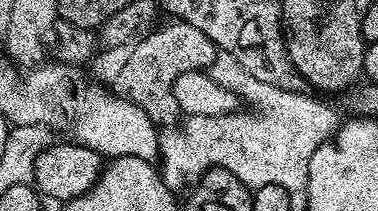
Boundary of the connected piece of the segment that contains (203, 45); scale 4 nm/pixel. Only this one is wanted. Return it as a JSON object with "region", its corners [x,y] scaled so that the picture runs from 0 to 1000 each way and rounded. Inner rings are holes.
{"region":[[[468,90],[447,109],[452,118],[429,118],[421,137],[399,133],[378,152],[341,218],[344,256],[325,280],[323,313],[302,365],[304,408],[299,403],[312,455],[333,460],[360,507],[370,507],[421,602],[458,597],[474,569],[476,521],[455,450],[466,374],[497,336],[553,332],[571,265],[571,223],[561,185],[540,166],[540,147],[508,128],[508,109]]]}

